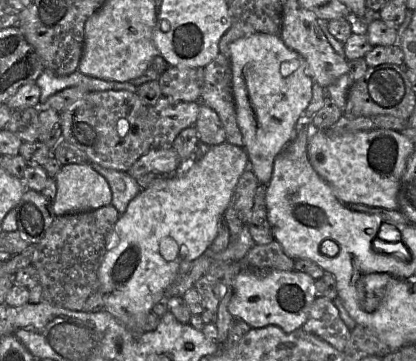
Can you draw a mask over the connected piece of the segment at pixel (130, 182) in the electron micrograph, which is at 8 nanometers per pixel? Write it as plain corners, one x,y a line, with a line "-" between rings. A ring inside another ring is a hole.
88,160
87,163
106,179
112,192
110,205
123,214
130,201
141,192
136,179
132,178
126,171
105,168
91,160

